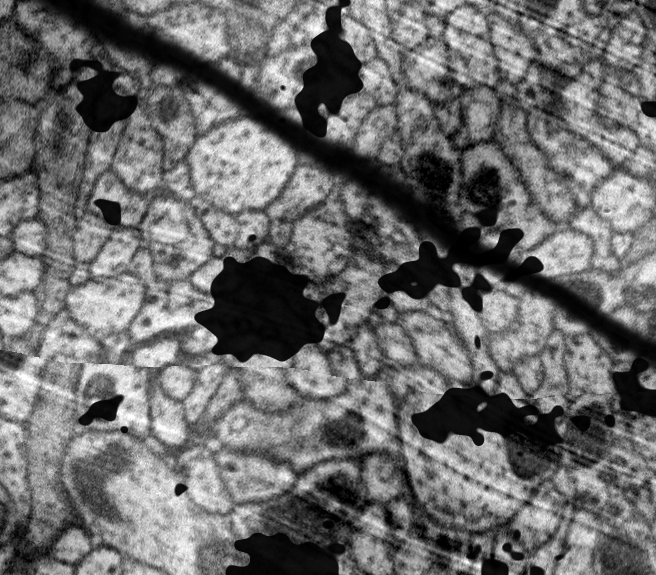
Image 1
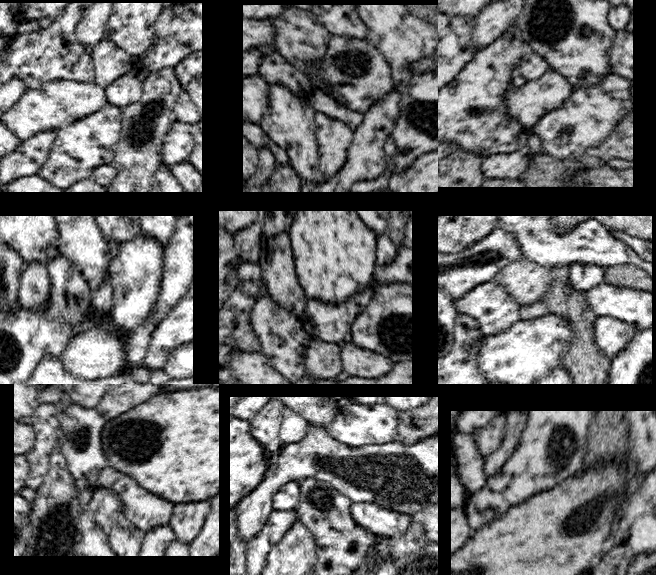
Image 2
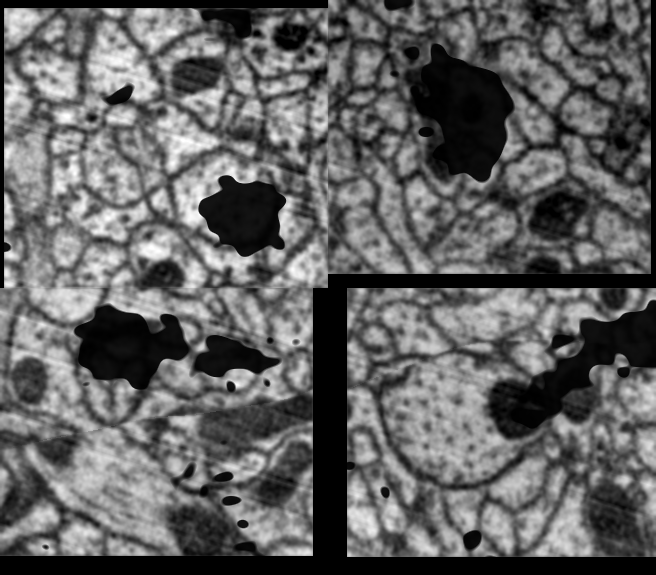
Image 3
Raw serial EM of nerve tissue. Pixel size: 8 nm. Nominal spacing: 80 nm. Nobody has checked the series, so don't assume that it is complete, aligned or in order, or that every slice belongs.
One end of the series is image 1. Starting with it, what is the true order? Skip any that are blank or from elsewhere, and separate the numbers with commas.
1, 3, 2

